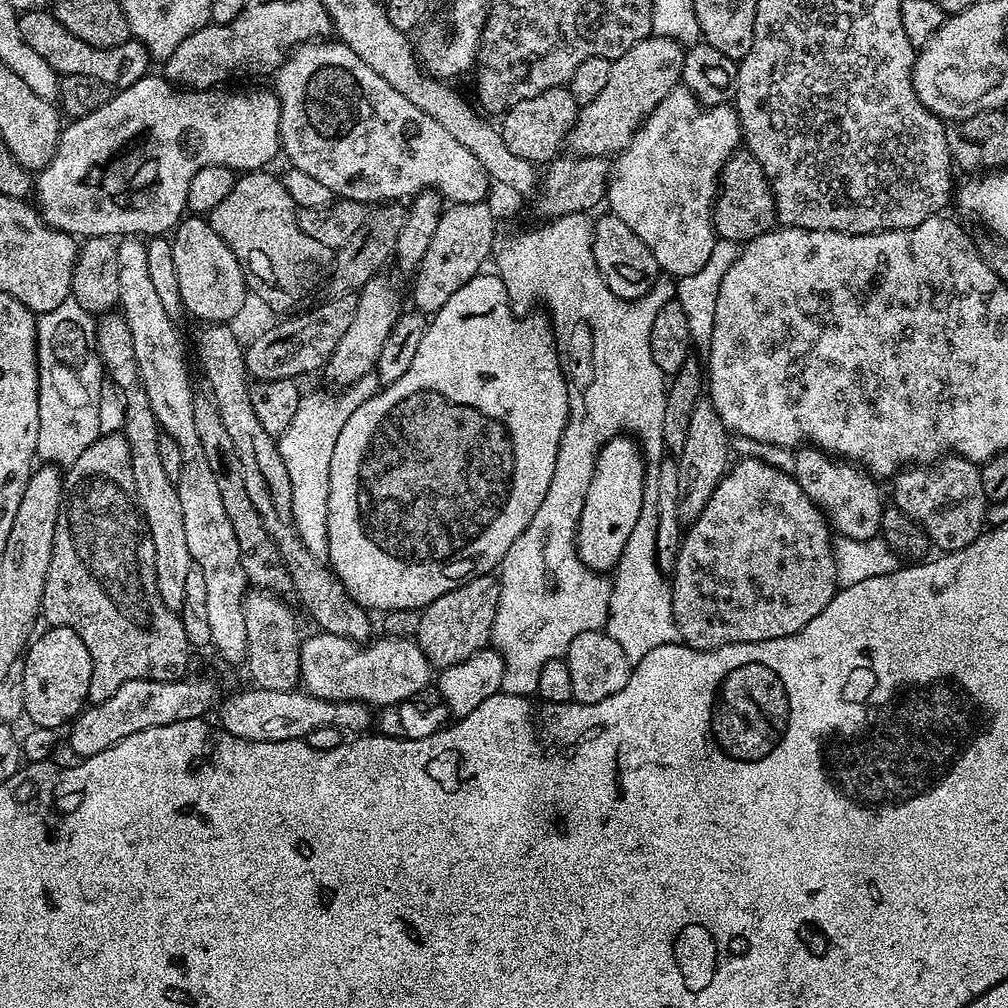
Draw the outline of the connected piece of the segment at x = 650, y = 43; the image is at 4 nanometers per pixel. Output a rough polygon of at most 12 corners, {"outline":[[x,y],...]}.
{"outline":[[653,34],[613,60],[577,113],[571,153],[622,152],[679,85],[684,54]]}

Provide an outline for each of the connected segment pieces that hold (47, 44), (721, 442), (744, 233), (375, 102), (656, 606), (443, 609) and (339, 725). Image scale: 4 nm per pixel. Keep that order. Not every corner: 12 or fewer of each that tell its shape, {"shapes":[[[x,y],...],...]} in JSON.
{"shapes":[[[48,10],[20,16],[22,38],[60,76],[119,90],[149,75],[141,40],[90,46]],[[711,400],[690,414],[678,453],[678,518],[695,522],[730,467]],[[752,152],[720,171],[719,239],[747,242],[777,227],[776,199]],[[339,39],[276,69],[280,146],[333,197],[489,199],[482,162]],[[658,494],[615,569],[606,631],[630,661],[681,643],[659,568]],[[499,579],[434,598],[414,639],[433,669],[489,647]],[[303,690],[223,697],[219,727],[239,740],[282,742],[319,727],[364,734],[362,702]]]}

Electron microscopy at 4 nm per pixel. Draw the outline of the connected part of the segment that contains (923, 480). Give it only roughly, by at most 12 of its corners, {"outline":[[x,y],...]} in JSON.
{"outline":[[941,456],[891,477],[941,553],[970,546],[990,501],[979,467]]}

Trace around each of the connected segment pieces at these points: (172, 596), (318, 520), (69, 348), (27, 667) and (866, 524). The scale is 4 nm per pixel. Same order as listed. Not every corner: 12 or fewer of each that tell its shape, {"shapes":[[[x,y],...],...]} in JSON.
{"shapes":[[[143,390],[128,396],[134,490],[154,542],[162,602],[179,613],[186,546],[176,481],[158,454],[162,435]],[[360,377],[335,400],[301,395],[278,437],[293,488],[293,524],[328,554],[334,442],[378,390]],[[39,313],[37,457],[67,470],[100,439],[93,313]],[[49,627],[22,657],[24,716],[60,730],[85,707],[92,663]],[[815,446],[792,477],[839,535],[880,535],[877,477]]]}

